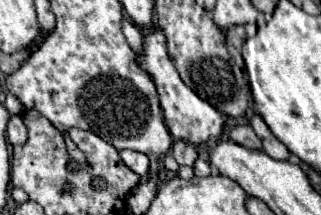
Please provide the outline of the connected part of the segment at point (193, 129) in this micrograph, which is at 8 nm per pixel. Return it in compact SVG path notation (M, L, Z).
M156 28L154 32L144 36L144 54L138 58L138 64L154 80L158 96L160 96L160 104L162 104L162 110L164 110L166 126L176 140L184 140L184 142L190 142L190 144L200 144L200 142L208 142L210 138L218 138L222 134L226 116L222 112L218 112L216 108L212 108L202 98L198 98L198 94L194 90L190 90L180 80L180 76L178 76L178 72L176 72L176 68L174 68L174 64L168 56L166 38L164 38L164 32L160 28Z

